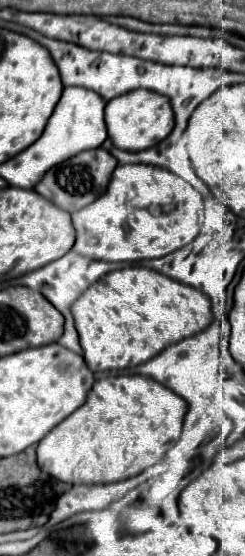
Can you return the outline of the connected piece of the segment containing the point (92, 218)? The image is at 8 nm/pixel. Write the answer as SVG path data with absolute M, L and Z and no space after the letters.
M118 165L112 173L106 193L84 209L74 211L72 225L76 229L76 241L72 251L98 261L142 261L164 257L184 245L188 245L200 231L200 215L204 211L202 195L186 183L182 177L168 169L154 165Z

